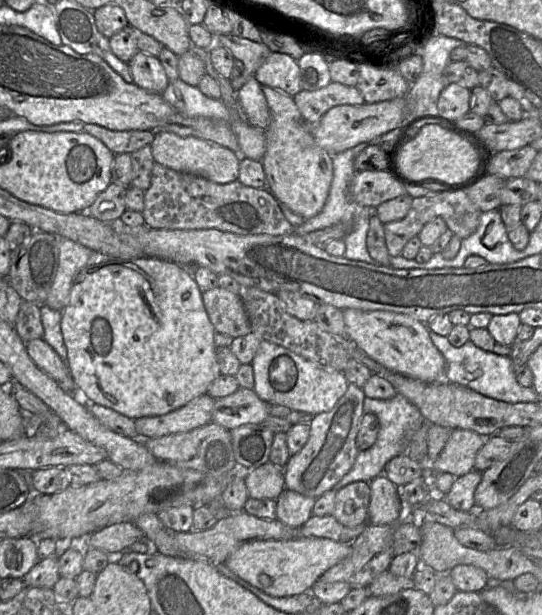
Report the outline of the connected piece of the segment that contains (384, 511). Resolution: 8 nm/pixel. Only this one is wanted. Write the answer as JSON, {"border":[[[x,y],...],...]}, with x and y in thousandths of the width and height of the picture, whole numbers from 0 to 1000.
{"border":[[[703,771],[683,782],[679,850],[692,854],[731,852],[749,828],[736,808],[734,792]]]}

